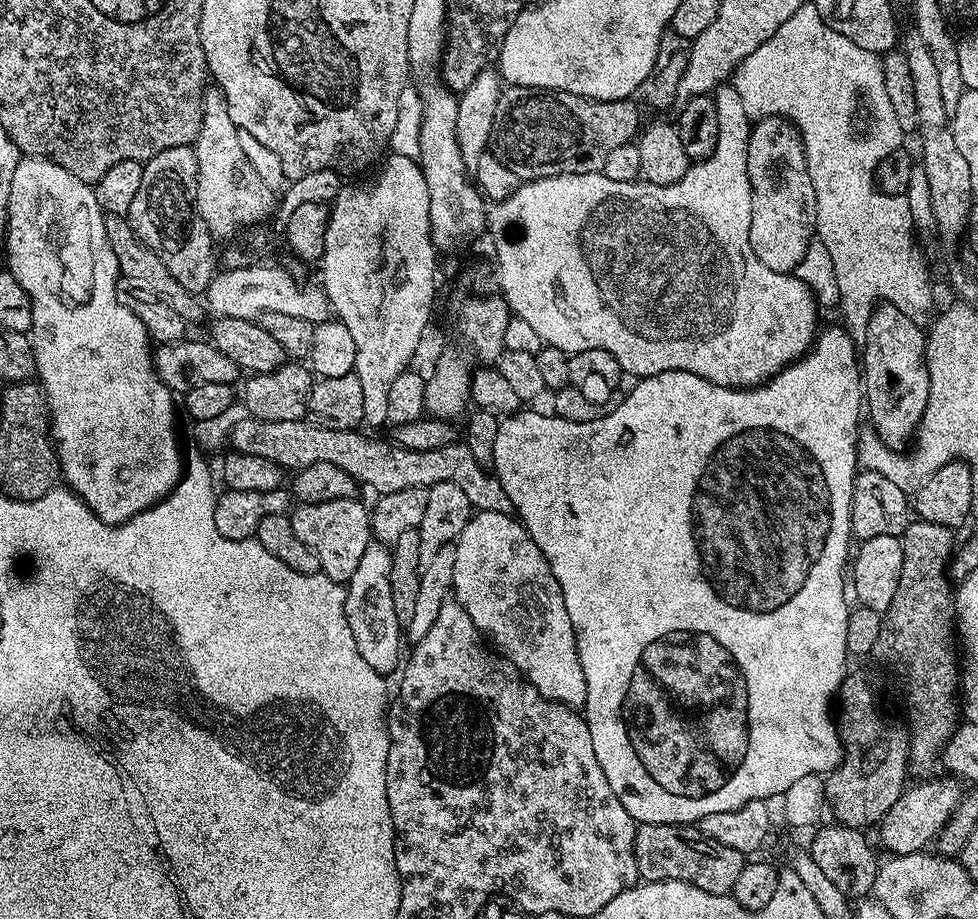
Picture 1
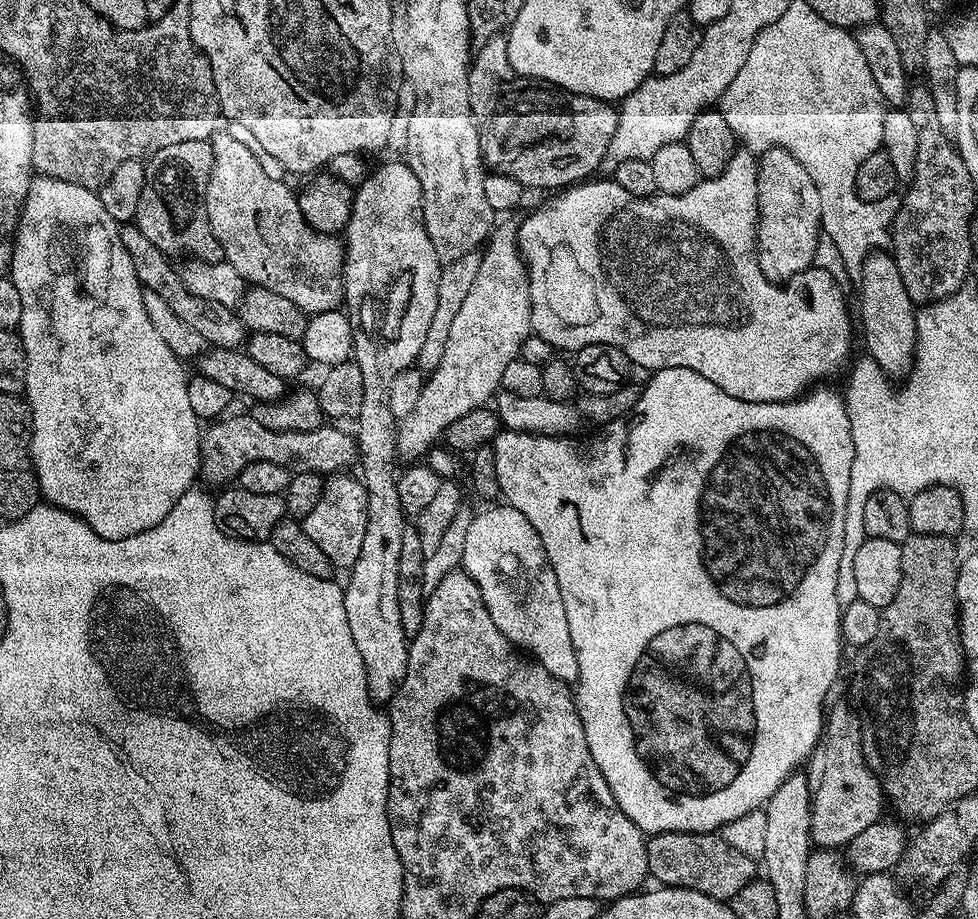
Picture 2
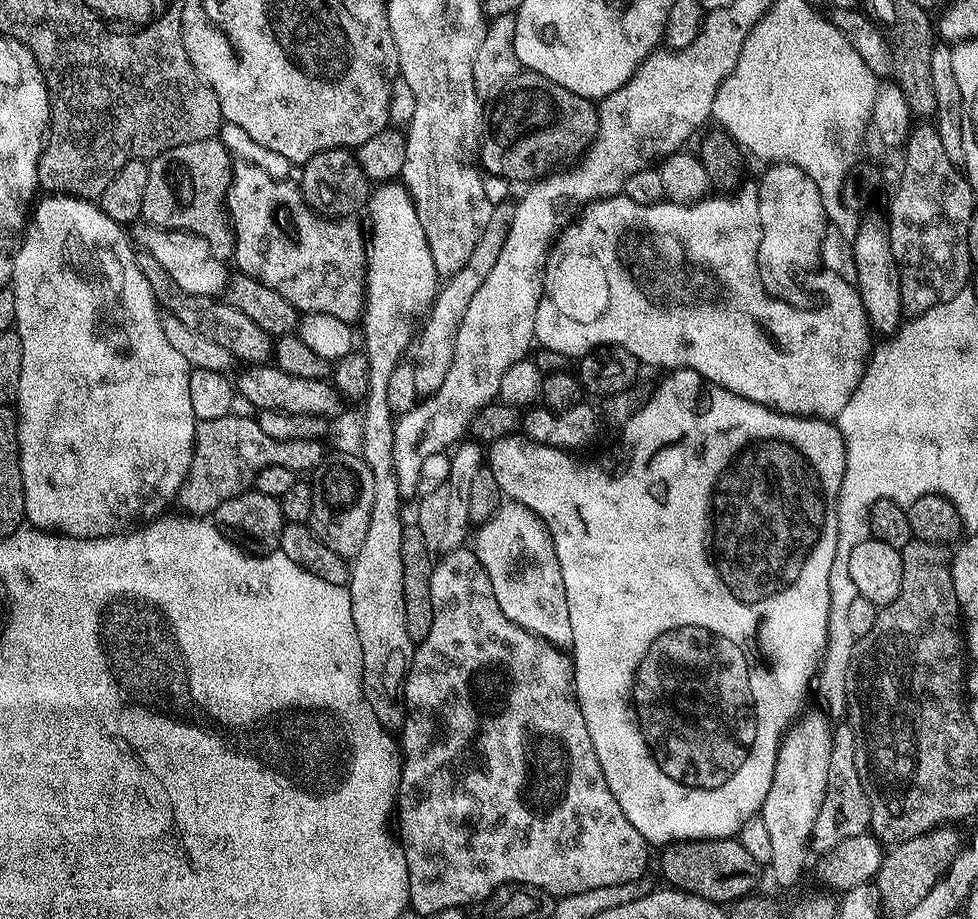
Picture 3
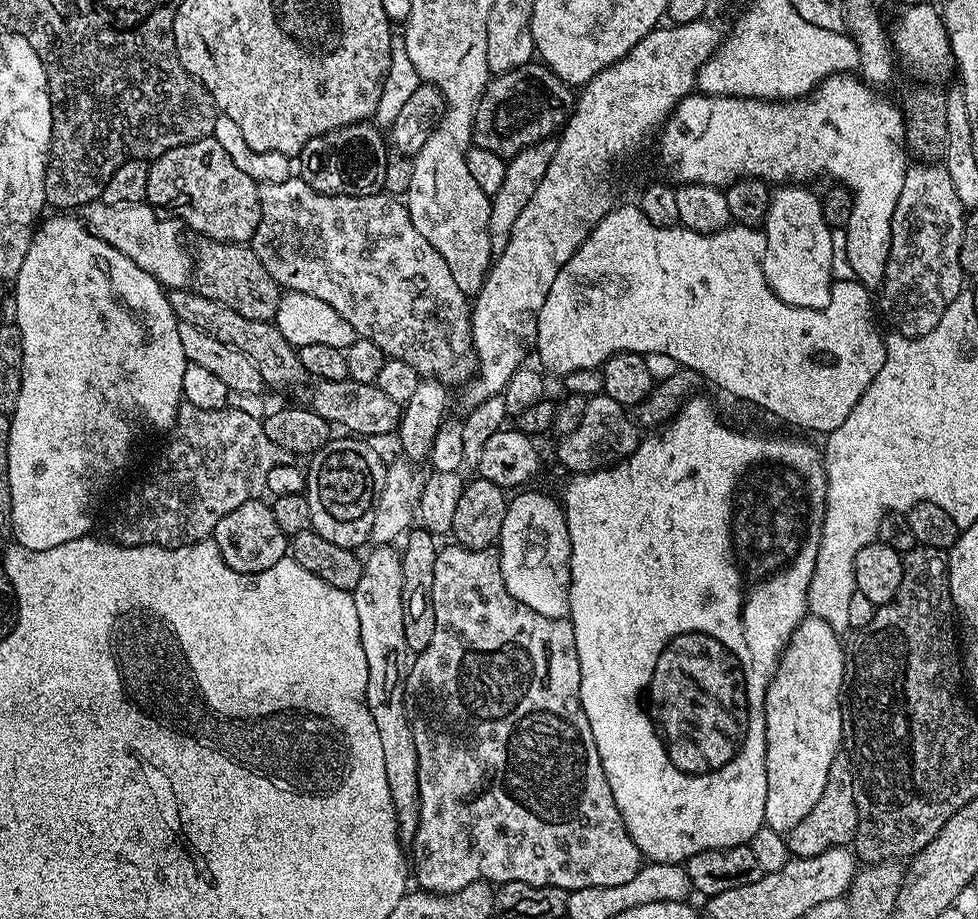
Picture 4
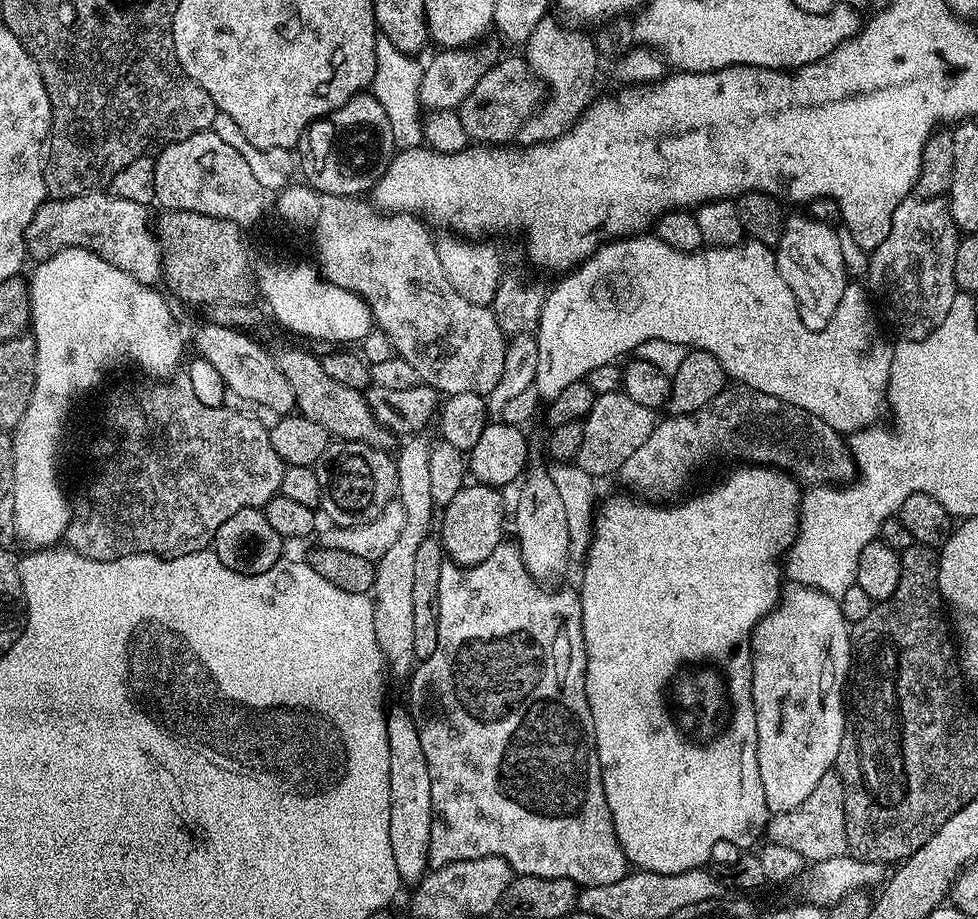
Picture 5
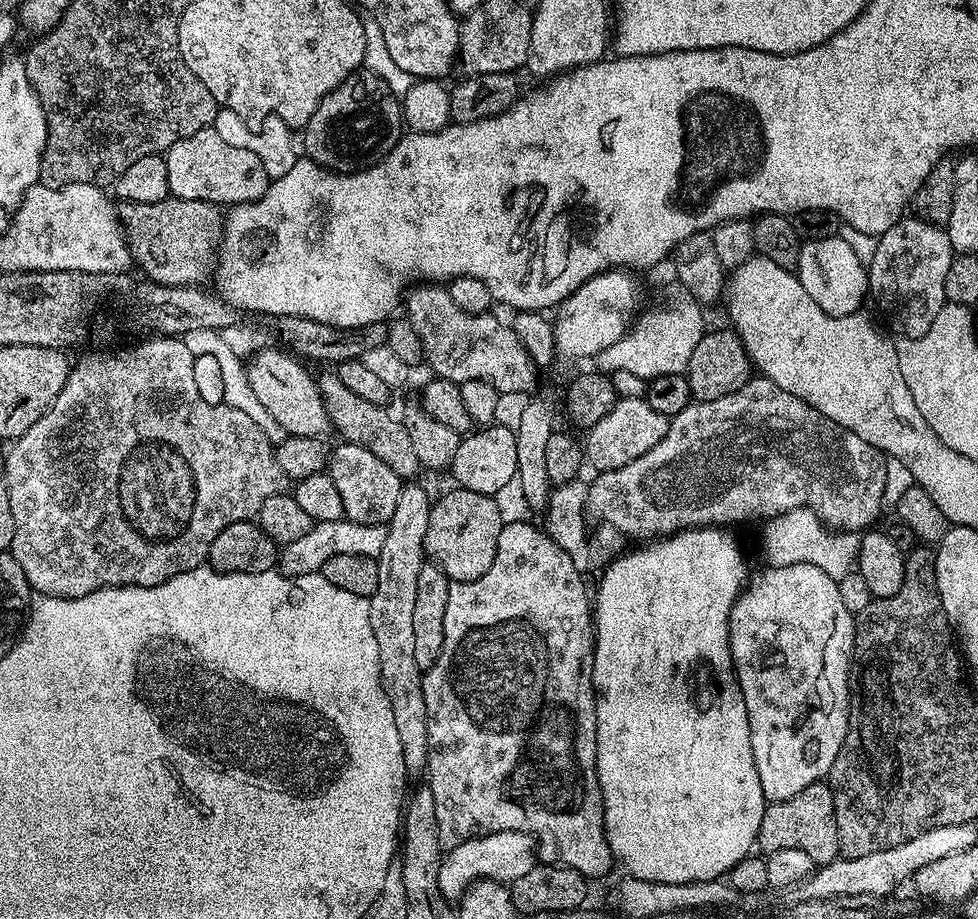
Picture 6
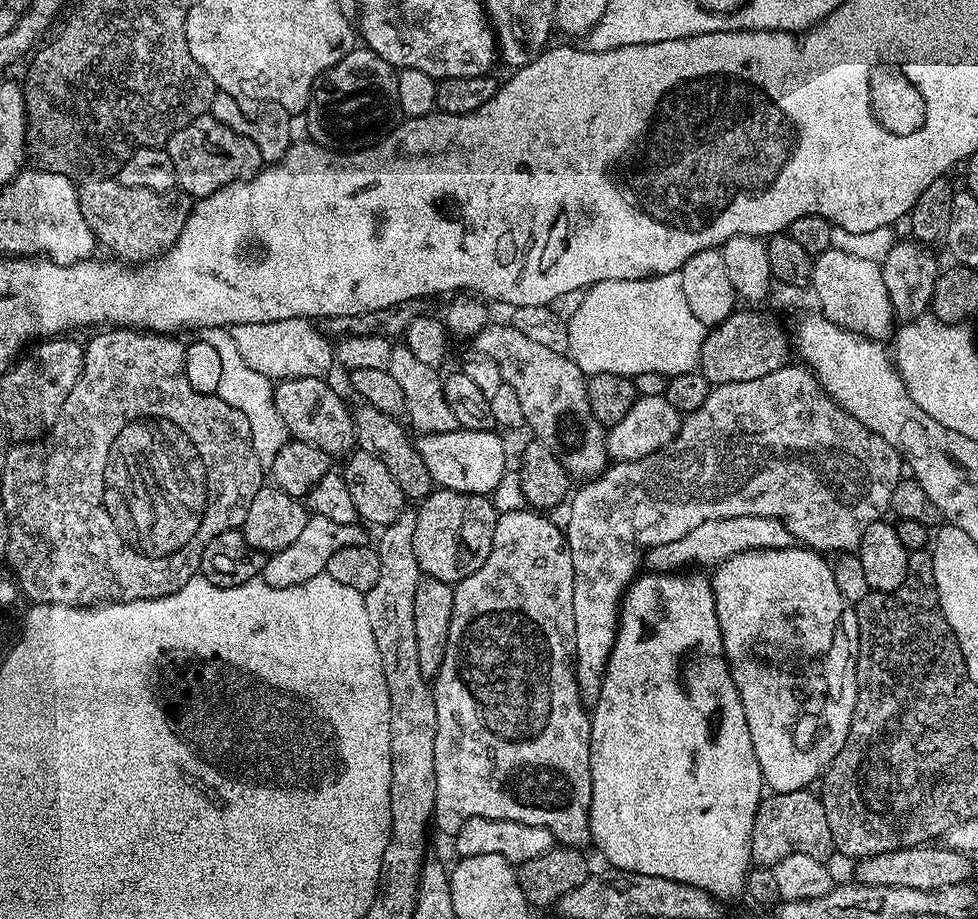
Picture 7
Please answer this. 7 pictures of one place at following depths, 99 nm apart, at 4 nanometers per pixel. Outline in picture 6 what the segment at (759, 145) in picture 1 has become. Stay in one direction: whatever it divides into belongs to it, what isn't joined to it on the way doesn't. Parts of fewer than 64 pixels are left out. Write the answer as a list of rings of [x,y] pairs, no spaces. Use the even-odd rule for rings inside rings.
[[[838,234],[803,241],[794,271],[802,282],[802,290],[806,290],[806,294],[814,298],[817,306],[831,316],[850,316],[859,313],[860,303],[863,302],[864,296],[866,300],[869,295],[865,261],[860,260],[858,254],[854,254],[854,250],[850,250],[850,245],[842,242]]]

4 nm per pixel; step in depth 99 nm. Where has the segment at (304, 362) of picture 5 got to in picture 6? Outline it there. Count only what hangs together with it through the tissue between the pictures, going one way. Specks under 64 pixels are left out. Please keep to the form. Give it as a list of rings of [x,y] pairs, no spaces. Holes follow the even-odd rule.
[[[335,371],[322,372],[324,373],[318,376],[318,385],[322,402],[326,406],[331,431],[333,433],[336,431],[341,441],[370,450],[370,454],[374,454],[374,458],[379,458],[381,462],[386,462],[386,466],[390,466],[390,470],[394,470],[394,474],[398,474],[401,481],[408,482],[419,477],[416,475],[421,475],[422,469],[418,462],[418,453],[410,442],[410,434],[406,430],[403,419],[396,417],[395,420],[388,413],[387,407],[358,398],[357,394],[337,379]]]

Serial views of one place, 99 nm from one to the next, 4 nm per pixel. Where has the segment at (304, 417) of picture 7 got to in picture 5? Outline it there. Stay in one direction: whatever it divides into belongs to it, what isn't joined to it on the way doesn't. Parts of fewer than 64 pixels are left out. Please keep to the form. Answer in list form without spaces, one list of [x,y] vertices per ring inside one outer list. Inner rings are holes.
[[[211,322],[204,325],[193,334],[199,359],[210,362],[222,374],[222,382],[228,387],[234,397],[241,396],[248,400],[249,405],[261,404],[270,406],[277,414],[288,414],[296,408],[294,390],[290,390],[290,382],[286,382],[286,374],[278,370],[273,355],[260,346],[256,338],[233,328],[223,328]]]

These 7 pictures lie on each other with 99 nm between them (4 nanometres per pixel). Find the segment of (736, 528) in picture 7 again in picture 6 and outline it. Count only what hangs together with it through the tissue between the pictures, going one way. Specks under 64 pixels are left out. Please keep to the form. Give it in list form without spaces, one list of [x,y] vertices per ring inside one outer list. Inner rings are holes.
[[[795,508],[771,517],[767,521],[764,533],[760,536],[760,548],[764,551],[764,564],[778,566],[794,566],[809,564],[818,566],[830,574],[830,578],[840,581],[846,573],[853,571],[856,555],[860,549],[860,536],[828,527],[808,508]]]

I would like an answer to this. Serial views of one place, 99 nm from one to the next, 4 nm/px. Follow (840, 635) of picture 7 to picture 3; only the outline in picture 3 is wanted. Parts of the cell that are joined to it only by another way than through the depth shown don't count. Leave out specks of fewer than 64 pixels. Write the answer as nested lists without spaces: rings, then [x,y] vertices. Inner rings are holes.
[[[823,711],[808,712],[799,717],[785,731],[780,749],[776,755],[774,778],[770,782],[770,794],[761,806],[758,815],[766,822],[770,842],[774,849],[771,867],[780,868],[788,880],[796,880],[804,870],[804,863],[810,857],[809,844],[812,838],[814,818],[826,798],[828,771],[830,770],[830,746],[832,729],[829,717]]]

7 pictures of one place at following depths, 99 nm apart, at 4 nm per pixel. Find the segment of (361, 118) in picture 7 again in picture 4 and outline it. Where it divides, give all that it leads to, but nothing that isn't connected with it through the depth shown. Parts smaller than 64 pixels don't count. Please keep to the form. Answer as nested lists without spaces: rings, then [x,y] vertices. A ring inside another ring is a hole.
[[[375,123],[347,124],[313,138],[304,147],[304,165],[299,165],[298,172],[309,186],[327,196],[373,196],[384,191],[390,161],[386,150],[385,133]]]

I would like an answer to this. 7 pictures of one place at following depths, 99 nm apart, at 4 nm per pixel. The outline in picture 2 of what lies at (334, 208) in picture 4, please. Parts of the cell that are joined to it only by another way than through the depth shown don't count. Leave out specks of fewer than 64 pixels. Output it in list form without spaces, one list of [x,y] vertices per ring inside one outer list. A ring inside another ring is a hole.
[[[226,130],[217,131],[210,141],[214,154],[214,166],[210,182],[206,186],[204,205],[210,222],[210,230],[224,251],[224,260],[249,285],[265,288],[274,294],[282,294],[303,312],[335,312],[344,303],[344,249],[339,235],[327,236],[316,232],[302,218],[297,193],[287,188],[284,180],[275,180],[262,170],[258,158],[230,138]]]

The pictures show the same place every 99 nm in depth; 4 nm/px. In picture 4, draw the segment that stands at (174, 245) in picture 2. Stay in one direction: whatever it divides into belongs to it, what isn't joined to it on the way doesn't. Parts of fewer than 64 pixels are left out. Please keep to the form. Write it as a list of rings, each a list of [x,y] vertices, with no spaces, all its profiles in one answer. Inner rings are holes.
[[[213,136],[202,138],[198,142],[190,142],[178,146],[174,150],[166,150],[166,154],[157,156],[149,163],[150,182],[146,182],[147,203],[157,209],[169,208],[173,217],[179,218],[185,225],[197,228],[201,237],[210,240],[222,240],[226,244],[248,244],[258,230],[260,221],[260,188],[238,166],[234,166],[234,158],[222,150],[220,143]]]

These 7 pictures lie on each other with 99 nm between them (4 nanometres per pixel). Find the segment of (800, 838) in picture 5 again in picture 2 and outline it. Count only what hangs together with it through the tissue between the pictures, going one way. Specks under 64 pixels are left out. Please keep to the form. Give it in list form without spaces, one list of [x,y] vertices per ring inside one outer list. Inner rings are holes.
[[[851,703],[836,704],[827,709],[822,733],[824,765],[820,768],[820,781],[815,781],[810,814],[811,843],[817,849],[843,849],[866,826],[874,826],[881,819],[880,811],[886,808],[880,779],[870,770],[862,750],[860,716]]]

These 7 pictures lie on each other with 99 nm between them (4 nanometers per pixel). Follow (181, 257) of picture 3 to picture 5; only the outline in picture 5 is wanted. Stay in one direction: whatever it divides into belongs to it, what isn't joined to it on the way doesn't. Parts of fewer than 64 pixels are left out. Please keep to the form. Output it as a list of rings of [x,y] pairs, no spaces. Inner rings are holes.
[[[97,190],[94,192],[87,192],[81,196],[75,196],[74,198],[66,198],[65,200],[54,200],[51,198],[45,199],[44,205],[37,210],[34,214],[34,218],[30,222],[28,227],[28,234],[26,237],[26,252],[29,257],[33,256],[33,261],[39,262],[45,260],[47,256],[53,256],[56,252],[61,252],[63,248],[85,248],[90,250],[94,254],[98,254],[106,262],[110,262],[114,266],[118,266],[118,270],[126,270],[126,274],[130,274],[130,278],[134,278],[138,282],[149,286],[156,286],[161,283],[164,275],[164,259],[160,256],[160,243],[156,240],[156,233],[153,225],[150,223],[150,216],[148,220],[149,209],[143,204],[138,202],[126,202],[126,198],[118,198],[117,196],[109,194],[104,190]]]

